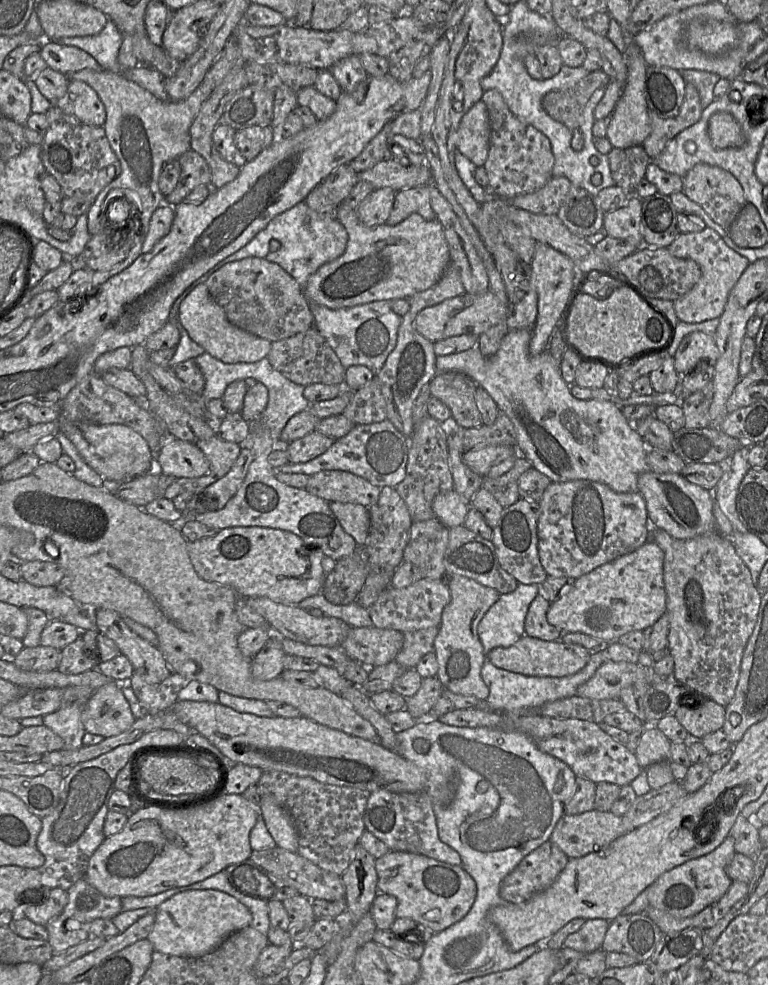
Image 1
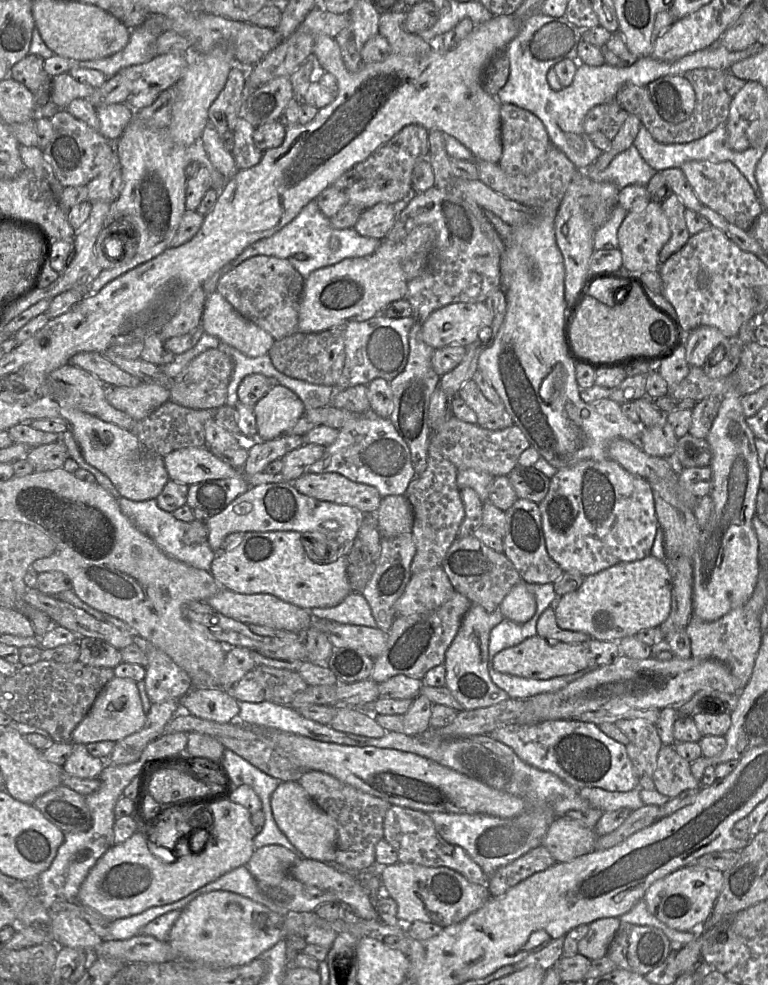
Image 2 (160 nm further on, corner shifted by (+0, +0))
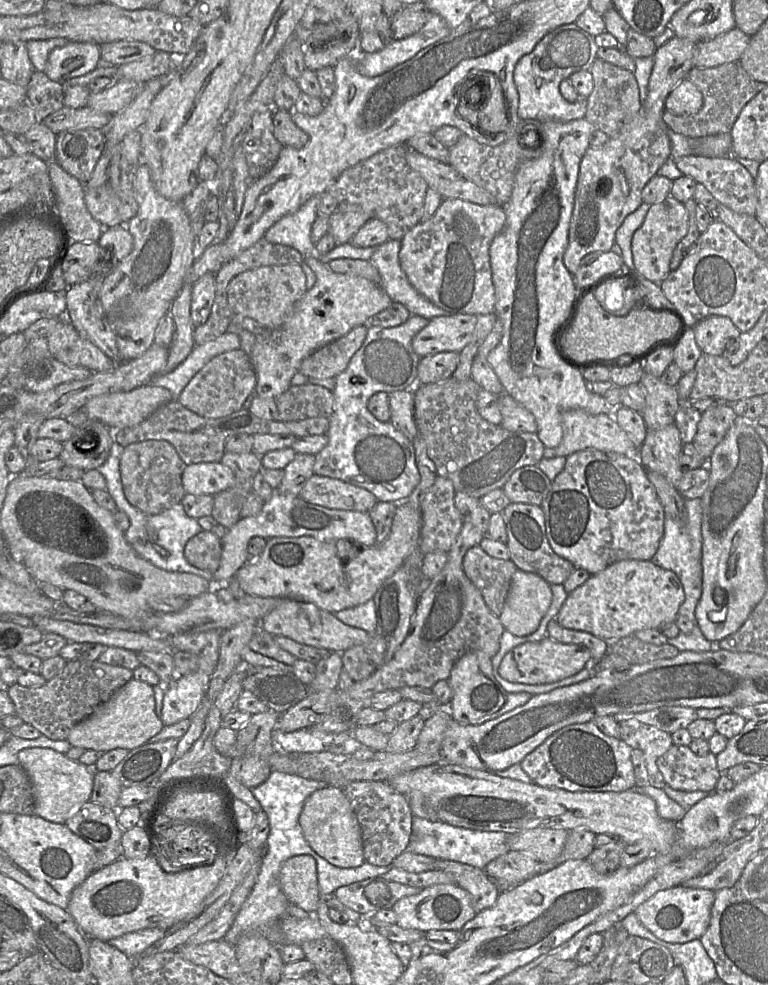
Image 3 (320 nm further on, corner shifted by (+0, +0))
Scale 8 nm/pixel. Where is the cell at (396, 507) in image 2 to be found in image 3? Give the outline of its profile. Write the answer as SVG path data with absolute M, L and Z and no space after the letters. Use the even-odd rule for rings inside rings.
M408 502L397 504L388 538L380 545L370 548L351 546L350 557L340 558L336 541L318 541L312 537L273 537L267 540L265 549L257 558L250 558L235 578L241 590L251 596L263 598L293 599L312 603L318 608L335 613L353 608L372 600L382 583L401 568L410 554L418 549L421 530L421 511Z

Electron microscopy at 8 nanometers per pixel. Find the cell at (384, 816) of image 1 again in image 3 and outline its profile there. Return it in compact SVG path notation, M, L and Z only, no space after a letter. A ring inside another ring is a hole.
M456 861L440 862L439 867L440 870L432 871L443 871L451 874L456 884L470 894L476 913L494 906L501 891L483 869Z

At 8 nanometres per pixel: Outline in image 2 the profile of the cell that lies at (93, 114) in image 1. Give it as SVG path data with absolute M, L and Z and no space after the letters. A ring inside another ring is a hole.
M127 103L108 104L96 107L100 122L99 132L113 143L122 135L135 116Z

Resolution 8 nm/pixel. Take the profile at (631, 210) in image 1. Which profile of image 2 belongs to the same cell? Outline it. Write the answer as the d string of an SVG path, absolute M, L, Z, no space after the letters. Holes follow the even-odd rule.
M651 200L642 208L632 208L618 230L618 249L623 256L623 267L635 276L647 271L659 271L659 253L670 236L669 221L661 203Z

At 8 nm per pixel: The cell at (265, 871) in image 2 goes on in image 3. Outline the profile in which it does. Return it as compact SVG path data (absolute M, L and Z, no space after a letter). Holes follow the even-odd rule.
M309 855L287 859L279 874L281 889L288 901L309 915L320 908L316 861Z

